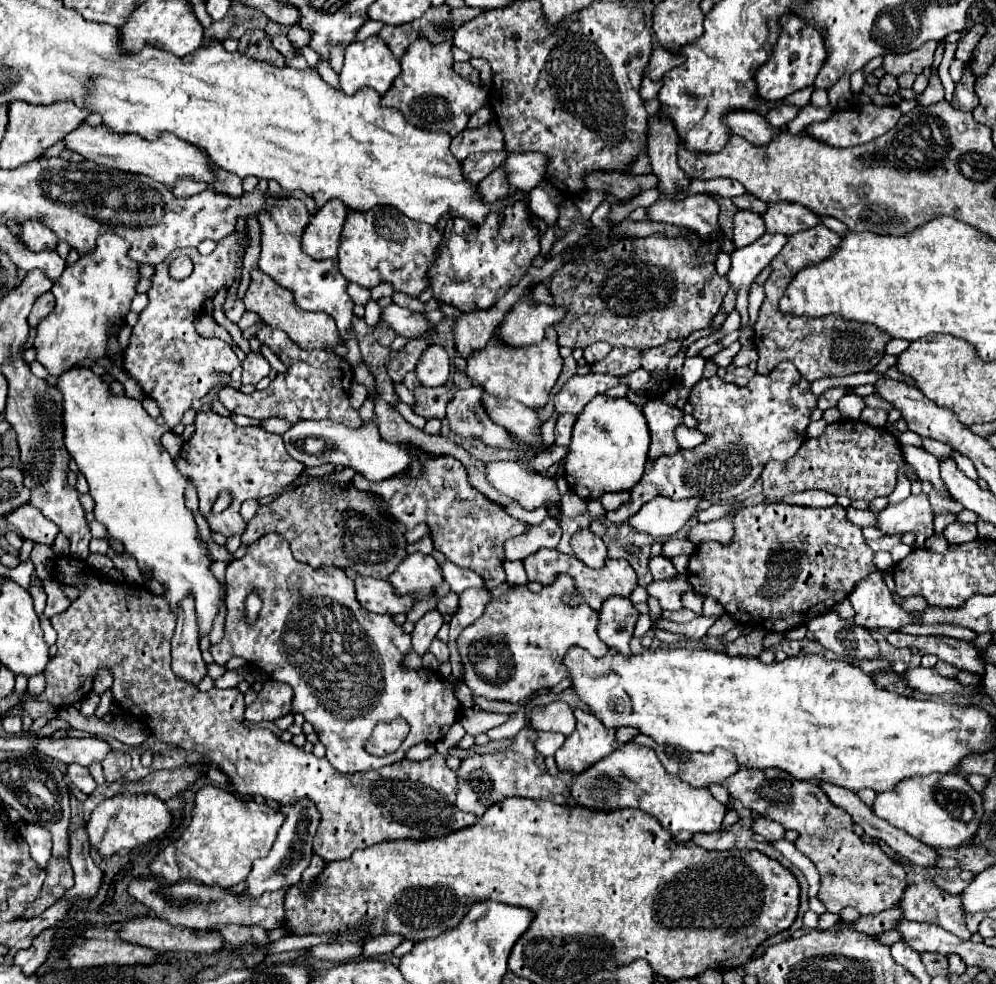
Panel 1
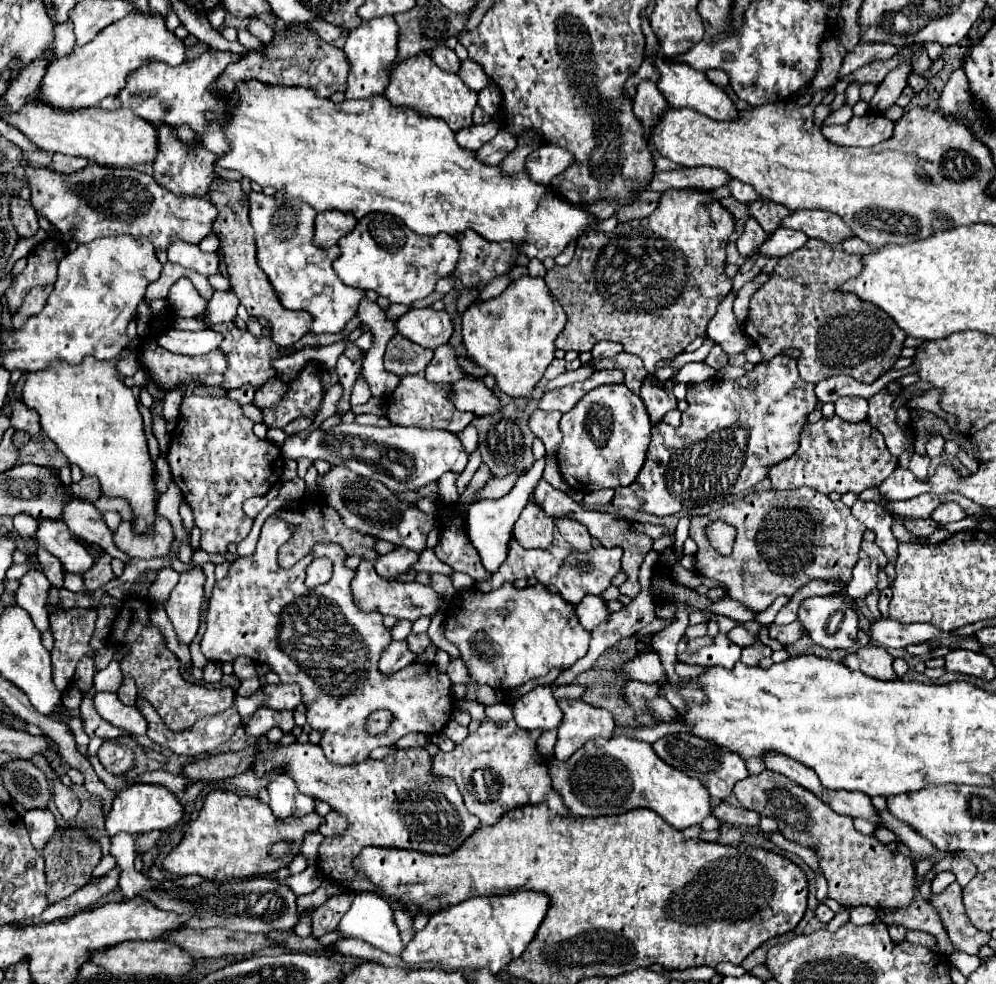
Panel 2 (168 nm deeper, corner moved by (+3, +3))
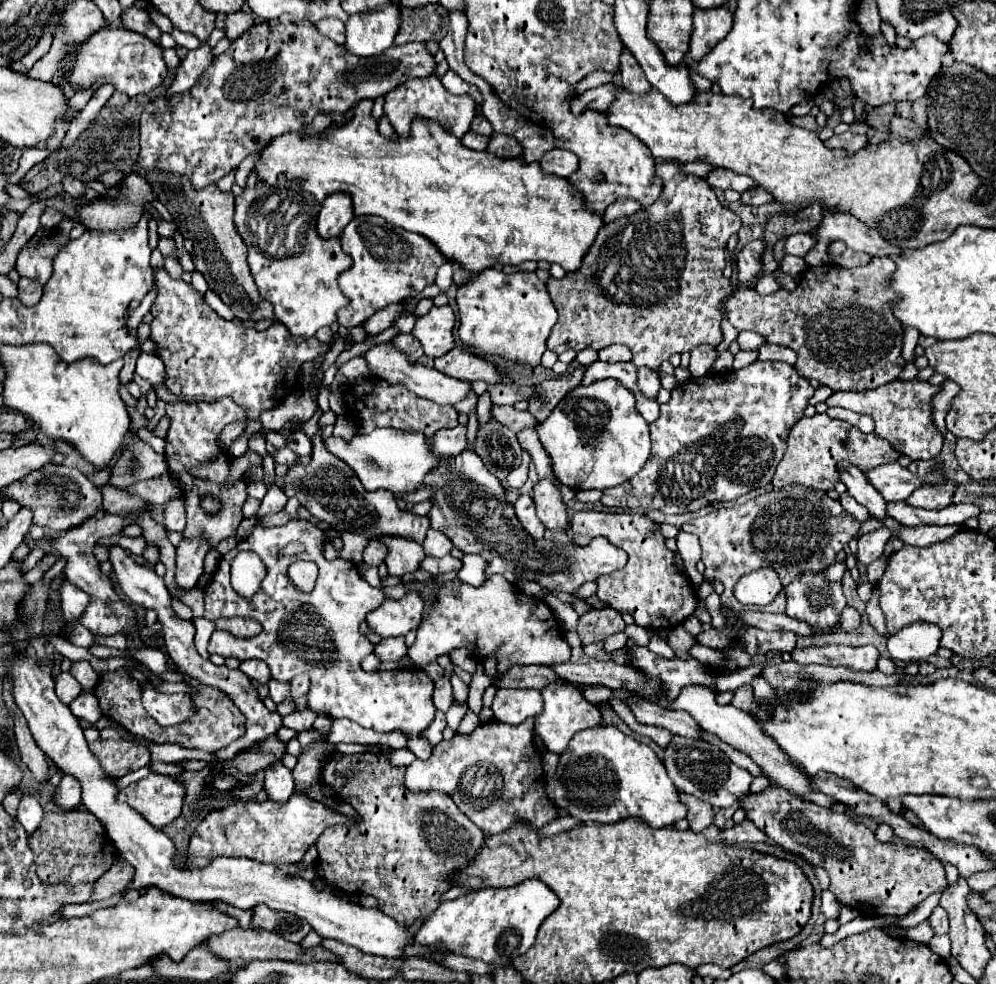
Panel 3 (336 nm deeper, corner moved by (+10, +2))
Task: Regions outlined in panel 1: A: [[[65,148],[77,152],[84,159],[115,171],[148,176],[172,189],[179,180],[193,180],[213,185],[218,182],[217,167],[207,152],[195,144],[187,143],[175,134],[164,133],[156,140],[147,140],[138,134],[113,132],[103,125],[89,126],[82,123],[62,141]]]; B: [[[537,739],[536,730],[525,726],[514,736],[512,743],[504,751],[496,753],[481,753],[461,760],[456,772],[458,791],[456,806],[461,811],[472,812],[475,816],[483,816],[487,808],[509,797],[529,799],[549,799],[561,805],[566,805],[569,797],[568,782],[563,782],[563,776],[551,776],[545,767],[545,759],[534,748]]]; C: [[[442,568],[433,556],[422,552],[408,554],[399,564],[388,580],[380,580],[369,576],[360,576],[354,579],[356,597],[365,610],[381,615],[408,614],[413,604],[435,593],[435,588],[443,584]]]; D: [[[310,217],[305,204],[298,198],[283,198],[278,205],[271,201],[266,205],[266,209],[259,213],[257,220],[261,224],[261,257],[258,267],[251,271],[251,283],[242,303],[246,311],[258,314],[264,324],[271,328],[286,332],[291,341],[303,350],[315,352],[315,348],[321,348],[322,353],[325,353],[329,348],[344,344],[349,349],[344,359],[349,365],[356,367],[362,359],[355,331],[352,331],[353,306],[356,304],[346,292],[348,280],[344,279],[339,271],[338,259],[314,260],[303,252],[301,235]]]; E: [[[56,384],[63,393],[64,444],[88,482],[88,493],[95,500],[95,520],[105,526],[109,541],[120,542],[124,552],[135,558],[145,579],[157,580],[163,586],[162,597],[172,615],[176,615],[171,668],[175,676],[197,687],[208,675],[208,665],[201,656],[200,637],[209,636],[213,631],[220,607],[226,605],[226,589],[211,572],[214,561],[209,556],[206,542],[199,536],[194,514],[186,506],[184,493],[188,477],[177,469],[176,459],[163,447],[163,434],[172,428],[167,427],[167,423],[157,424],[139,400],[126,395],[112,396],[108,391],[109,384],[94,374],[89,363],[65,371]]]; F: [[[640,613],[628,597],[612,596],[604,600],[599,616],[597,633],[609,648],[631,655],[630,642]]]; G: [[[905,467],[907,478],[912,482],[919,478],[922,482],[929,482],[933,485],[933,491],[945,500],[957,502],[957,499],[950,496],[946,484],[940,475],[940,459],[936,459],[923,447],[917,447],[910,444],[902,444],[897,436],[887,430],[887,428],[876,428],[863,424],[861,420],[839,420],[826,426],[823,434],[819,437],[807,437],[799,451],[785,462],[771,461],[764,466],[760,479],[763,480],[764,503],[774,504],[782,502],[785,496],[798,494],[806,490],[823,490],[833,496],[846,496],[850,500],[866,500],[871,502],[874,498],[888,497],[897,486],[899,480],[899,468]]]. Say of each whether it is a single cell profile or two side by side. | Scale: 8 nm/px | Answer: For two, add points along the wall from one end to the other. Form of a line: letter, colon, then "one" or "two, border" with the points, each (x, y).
A: one
B: one
C: two, border (387, 581), (395, 593), (409, 595), (414, 602)
D: two, border (257, 268), (288, 289), (302, 309), (324, 311), (328, 314), (334, 320), (343, 343)
E: two, border (176, 615), (179, 604), (187, 596), (190, 596), (194, 605), (199, 637)
F: one
G: two, border (903, 444), (901, 446), (902, 456), (915, 470), (918, 477)

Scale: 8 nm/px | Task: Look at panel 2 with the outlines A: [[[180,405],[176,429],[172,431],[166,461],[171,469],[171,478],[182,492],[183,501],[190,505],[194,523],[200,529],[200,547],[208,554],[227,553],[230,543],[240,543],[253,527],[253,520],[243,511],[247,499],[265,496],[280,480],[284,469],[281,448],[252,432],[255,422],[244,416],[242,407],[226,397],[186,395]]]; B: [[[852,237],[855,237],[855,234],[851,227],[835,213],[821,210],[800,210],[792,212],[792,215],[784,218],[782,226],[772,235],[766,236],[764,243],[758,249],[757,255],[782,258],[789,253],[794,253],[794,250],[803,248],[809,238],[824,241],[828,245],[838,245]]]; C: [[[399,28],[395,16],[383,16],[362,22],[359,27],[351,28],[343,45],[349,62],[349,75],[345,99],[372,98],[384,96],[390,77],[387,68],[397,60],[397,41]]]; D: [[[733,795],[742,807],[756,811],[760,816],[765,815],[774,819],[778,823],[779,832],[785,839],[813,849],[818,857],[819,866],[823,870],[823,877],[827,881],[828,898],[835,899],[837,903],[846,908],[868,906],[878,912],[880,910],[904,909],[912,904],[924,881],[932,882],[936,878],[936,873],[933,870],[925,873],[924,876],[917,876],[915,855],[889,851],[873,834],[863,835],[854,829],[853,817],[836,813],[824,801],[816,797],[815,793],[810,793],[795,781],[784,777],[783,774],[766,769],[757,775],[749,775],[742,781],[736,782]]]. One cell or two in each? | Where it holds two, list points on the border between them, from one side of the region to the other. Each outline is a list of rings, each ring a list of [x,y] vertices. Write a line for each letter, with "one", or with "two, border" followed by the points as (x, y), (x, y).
A: one
B: two, border (782, 226), (796, 228), (802, 231), (808, 238)
C: one
D: one

